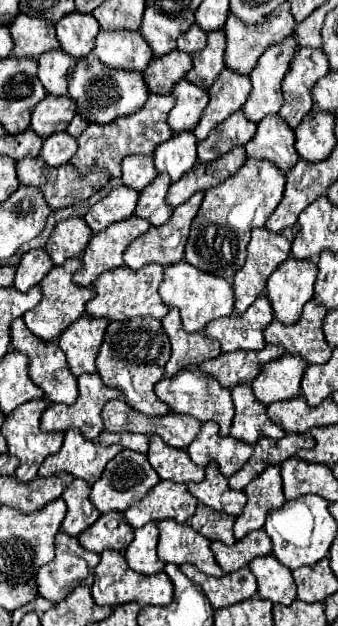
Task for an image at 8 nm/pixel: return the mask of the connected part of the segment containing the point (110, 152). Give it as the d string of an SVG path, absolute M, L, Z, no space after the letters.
M150 93L144 107L136 113L118 117L116 121L112 121L108 125L90 123L82 131L82 135L78 137L80 147L78 147L76 155L70 159L70 163L82 175L88 175L92 171L100 171L100 173L106 173L112 179L120 177L120 161L126 155L152 155L160 143L164 143L172 137L172 131L166 123L166 115L172 107L174 107L174 97L172 95Z

